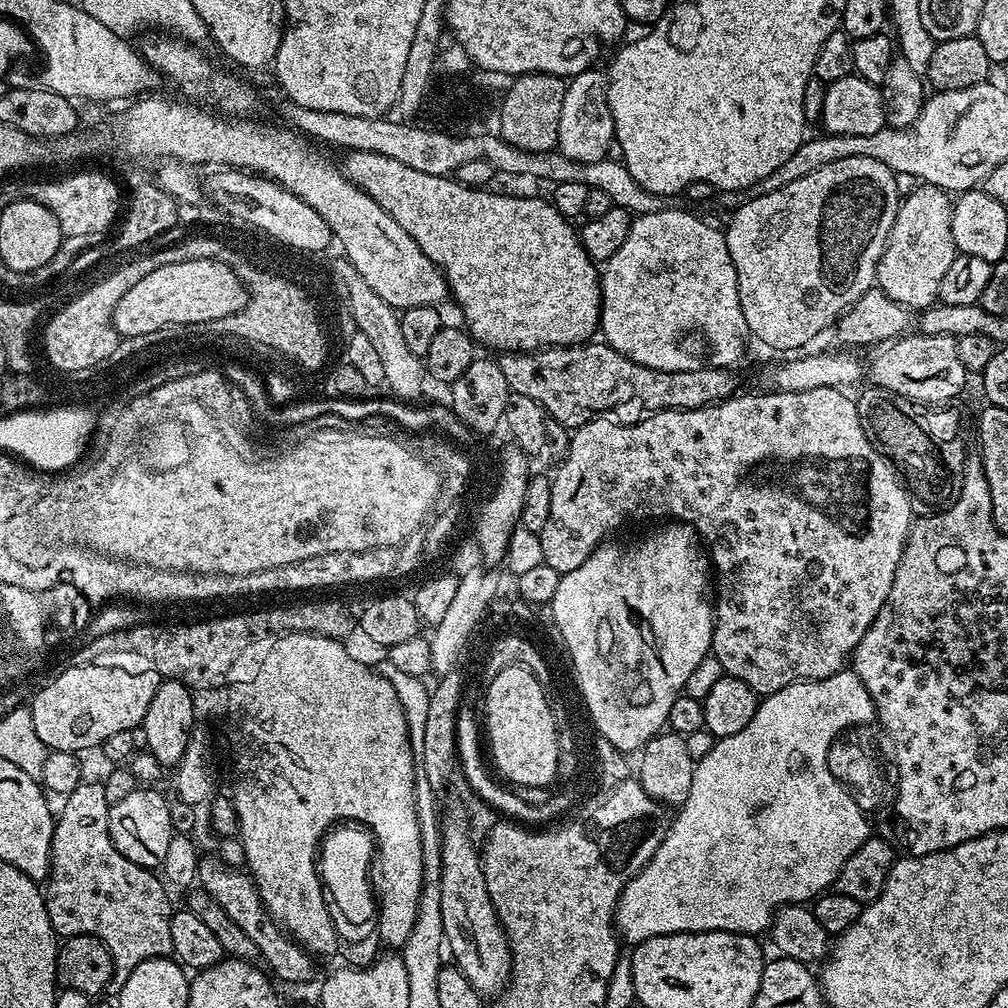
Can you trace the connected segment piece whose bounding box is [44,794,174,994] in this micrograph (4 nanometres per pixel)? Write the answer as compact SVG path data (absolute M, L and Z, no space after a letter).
M104 794L100 796L100 800L96 800L96 804L88 800L88 808L96 808L96 812L100 812L100 816L92 816L92 820L100 820L100 824L92 824L92 820L84 824L84 816L80 816L80 824L68 824L68 828L54 826L52 865L46 881L44 905L50 918L50 926L56 931L57 937L93 936L104 943L106 950L110 950L112 981L108 983L107 991L119 994L126 978L130 978L132 971L142 966L142 962L159 956L173 955L170 922L174 907L172 908L171 902L168 901L169 889L165 881L155 871L138 866L130 862L130 858L118 854L108 829L109 807Z

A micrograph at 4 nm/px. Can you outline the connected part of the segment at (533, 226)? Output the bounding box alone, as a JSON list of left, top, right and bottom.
[342,151,601,354]

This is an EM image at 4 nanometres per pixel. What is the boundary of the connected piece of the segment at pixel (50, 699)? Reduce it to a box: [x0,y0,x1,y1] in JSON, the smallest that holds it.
[30,662,162,754]

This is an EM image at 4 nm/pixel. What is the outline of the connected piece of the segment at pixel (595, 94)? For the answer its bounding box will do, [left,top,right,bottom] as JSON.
[556,71,616,163]

